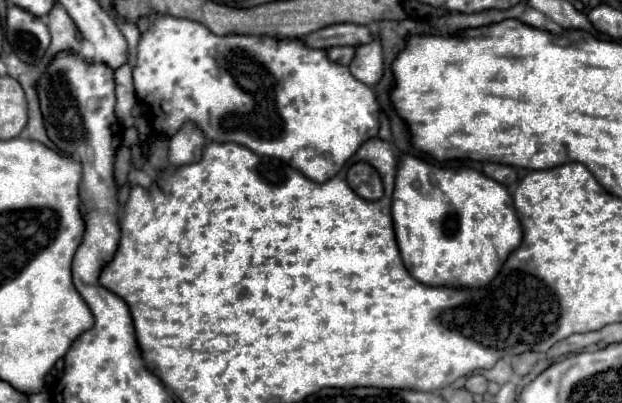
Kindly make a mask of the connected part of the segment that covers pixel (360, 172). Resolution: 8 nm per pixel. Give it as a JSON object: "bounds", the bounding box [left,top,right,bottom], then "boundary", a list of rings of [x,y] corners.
{"bounds":[347,164,383,200],"boundary":[[[353,164],[347,172],[347,184],[365,200],[379,200],[383,196],[383,184],[377,170],[369,164]]]}

